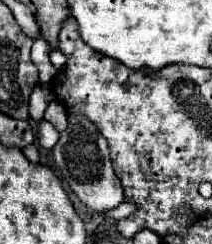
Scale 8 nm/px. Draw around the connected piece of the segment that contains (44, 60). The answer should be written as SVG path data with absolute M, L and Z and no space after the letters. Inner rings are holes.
M39 36L35 42L33 42L33 50L31 50L31 60L39 66L39 68L51 68L51 62L49 62L49 46L47 42Z

